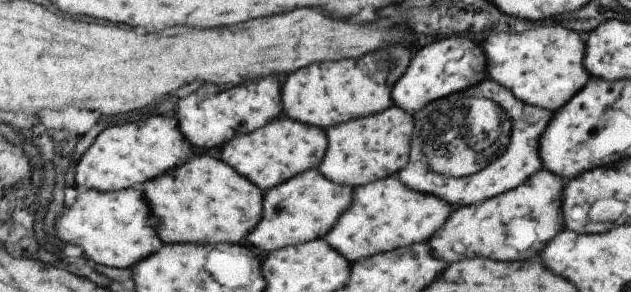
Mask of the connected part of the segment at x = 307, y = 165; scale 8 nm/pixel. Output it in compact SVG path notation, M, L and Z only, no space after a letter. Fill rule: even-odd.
M277 118L252 133L233 137L226 144L221 150L221 160L261 190L269 190L305 170L315 170L325 156L327 136L321 128L305 126L291 118Z

